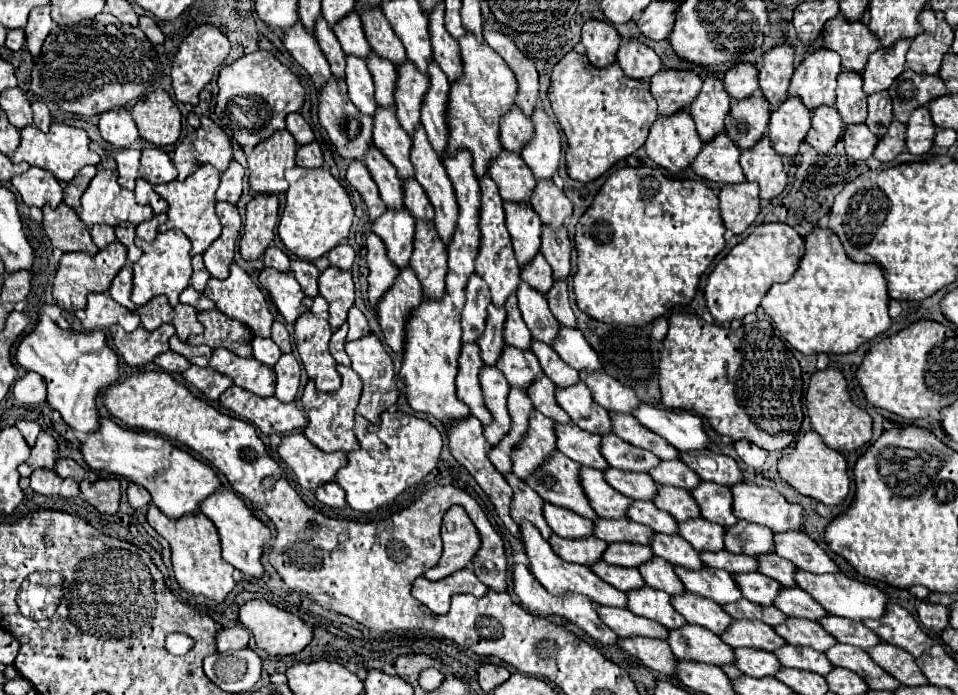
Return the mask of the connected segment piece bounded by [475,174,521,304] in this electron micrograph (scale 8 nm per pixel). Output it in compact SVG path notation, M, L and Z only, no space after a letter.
M489 174L479 178L481 188L481 210L479 210L479 232L481 232L481 246L479 254L475 258L475 272L489 284L491 300L493 304L505 304L507 296L517 292L517 284L521 282L519 266L513 256L511 236L505 228L505 210L503 210L503 198L499 196L497 184L491 180Z

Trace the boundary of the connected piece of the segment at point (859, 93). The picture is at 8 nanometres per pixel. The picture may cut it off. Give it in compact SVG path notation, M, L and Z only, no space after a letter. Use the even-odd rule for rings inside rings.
M841 72L837 78L837 102L845 124L863 124L867 118L867 94L861 88L861 74Z

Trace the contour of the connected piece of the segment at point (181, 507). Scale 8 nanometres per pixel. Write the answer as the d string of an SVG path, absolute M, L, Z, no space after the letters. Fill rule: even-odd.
M101 418L99 430L85 436L81 442L81 454L89 468L123 476L129 482L147 488L153 496L153 504L169 518L179 518L191 510L195 512L211 492L221 488L217 474L205 462L189 456L189 452L173 446L163 436L125 430L109 418Z

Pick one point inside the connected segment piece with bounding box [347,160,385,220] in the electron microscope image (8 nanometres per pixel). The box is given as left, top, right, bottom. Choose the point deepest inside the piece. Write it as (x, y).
(359, 178)

